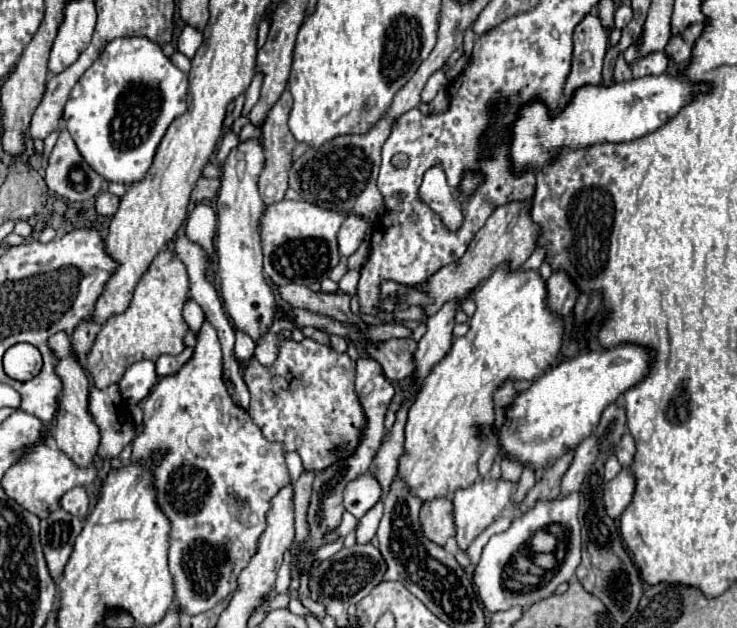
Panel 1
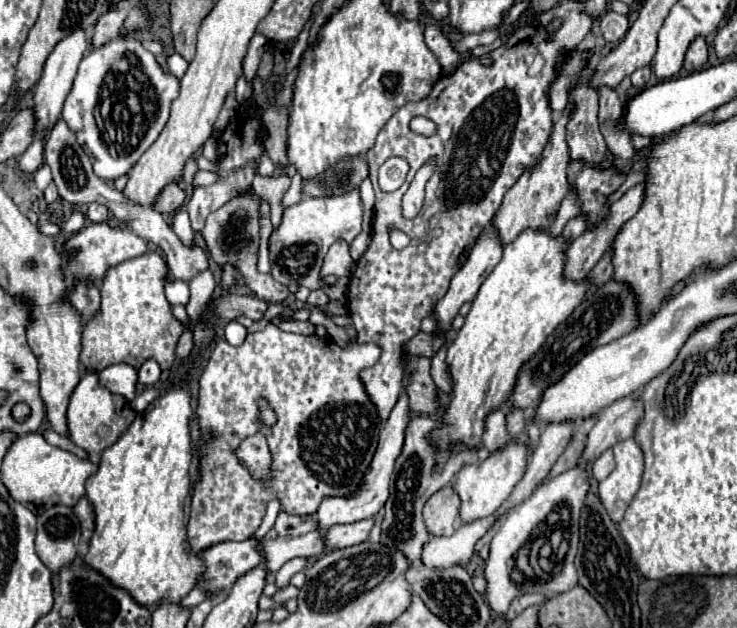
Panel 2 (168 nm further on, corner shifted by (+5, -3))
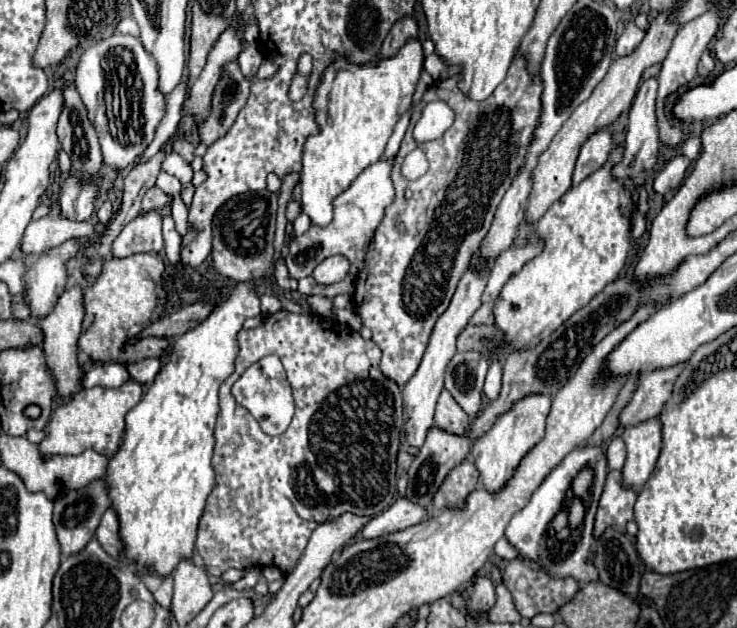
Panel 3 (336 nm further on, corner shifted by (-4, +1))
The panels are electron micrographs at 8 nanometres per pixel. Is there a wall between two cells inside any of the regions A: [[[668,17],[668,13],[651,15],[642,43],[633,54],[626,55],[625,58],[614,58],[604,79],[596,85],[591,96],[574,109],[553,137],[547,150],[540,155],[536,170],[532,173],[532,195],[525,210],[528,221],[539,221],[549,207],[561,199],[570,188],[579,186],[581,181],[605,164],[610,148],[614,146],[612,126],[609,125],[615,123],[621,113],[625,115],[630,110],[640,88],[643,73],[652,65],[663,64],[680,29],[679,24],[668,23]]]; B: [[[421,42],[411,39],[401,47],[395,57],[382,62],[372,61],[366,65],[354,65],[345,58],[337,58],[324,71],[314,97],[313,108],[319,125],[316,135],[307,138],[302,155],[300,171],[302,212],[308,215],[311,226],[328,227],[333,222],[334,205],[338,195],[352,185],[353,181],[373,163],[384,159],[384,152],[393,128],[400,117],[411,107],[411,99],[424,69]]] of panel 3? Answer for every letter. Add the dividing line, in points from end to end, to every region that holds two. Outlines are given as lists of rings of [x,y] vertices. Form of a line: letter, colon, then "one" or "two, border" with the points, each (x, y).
A: two, border (610, 129), (598, 130), (580, 147), (571, 177), (572, 186)
B: one

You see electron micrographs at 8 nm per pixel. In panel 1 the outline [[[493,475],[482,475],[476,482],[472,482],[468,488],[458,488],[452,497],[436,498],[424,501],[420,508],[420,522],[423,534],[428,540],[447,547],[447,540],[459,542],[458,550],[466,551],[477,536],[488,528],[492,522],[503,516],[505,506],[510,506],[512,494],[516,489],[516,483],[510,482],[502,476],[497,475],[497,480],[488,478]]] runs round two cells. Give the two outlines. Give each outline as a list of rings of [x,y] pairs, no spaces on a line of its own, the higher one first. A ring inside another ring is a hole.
[[[482,475],[476,482],[472,482],[468,488],[458,488],[452,493],[452,504],[454,506],[454,521],[456,526],[456,535],[453,537],[454,542],[459,542],[456,546],[458,550],[466,551],[477,536],[488,528],[492,522],[503,516],[505,506],[510,506],[512,494],[516,489],[516,483],[510,482],[502,476],[497,475],[497,480],[488,478],[493,475]]]
[[[450,497],[424,501],[420,508],[420,522],[423,534],[428,540],[447,547],[447,540],[456,535],[454,506]]]

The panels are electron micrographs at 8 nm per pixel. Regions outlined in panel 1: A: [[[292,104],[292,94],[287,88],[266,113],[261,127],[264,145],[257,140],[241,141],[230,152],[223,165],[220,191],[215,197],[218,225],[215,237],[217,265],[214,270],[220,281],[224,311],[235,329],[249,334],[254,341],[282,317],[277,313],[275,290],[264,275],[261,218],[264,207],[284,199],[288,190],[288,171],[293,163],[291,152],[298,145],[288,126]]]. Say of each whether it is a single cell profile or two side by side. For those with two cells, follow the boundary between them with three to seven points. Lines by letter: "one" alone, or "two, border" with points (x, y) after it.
A: two, border (263, 146), (265, 162), (257, 176), (256, 185), (260, 198), (266, 204)

